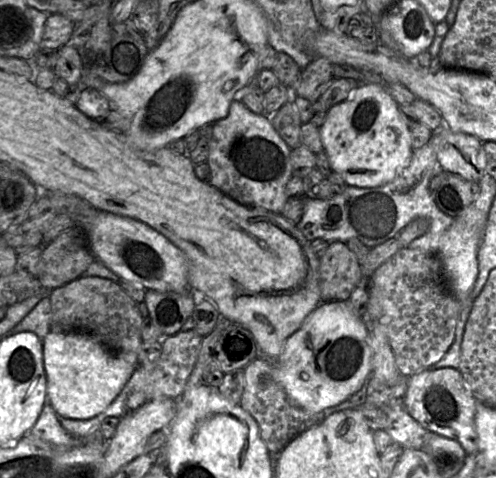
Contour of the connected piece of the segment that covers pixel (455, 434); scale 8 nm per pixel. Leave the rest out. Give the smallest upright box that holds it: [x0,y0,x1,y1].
[402,368,478,454]

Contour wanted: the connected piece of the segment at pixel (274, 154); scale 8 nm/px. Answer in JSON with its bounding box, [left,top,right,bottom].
[209,100,292,214]

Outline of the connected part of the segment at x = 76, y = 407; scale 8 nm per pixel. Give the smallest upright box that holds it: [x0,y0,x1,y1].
[42,330,137,419]

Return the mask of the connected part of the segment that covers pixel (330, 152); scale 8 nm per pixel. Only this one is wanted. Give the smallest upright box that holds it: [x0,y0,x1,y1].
[320,83,411,188]

